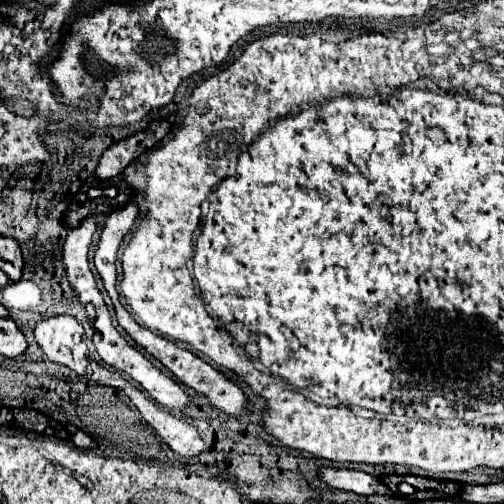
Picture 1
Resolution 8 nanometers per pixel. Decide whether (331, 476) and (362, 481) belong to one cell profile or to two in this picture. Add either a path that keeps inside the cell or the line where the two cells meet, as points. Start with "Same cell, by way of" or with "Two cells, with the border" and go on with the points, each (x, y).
Same cell, by way of (348, 481)

